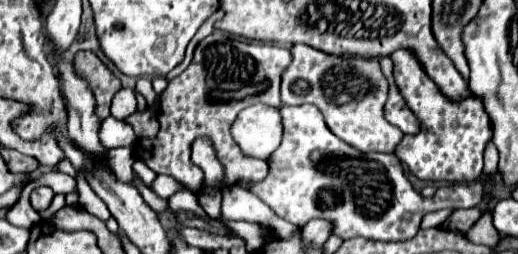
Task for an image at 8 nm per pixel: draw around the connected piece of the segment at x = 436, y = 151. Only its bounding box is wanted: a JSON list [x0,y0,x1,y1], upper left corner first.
[390,48,492,182]

